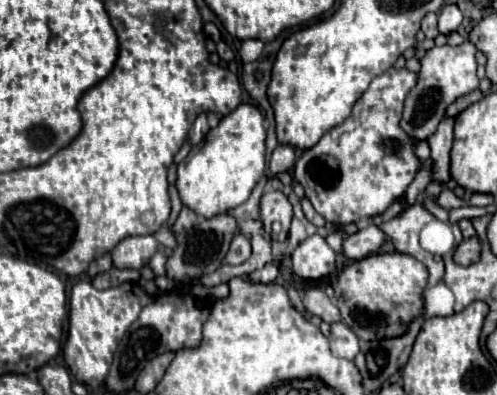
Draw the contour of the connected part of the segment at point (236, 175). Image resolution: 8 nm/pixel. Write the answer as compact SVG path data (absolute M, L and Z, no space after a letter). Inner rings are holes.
M242 103L236 111L220 119L218 127L210 129L202 143L194 145L188 157L178 165L178 193L182 203L202 217L226 213L244 203L266 169L266 129L262 113Z

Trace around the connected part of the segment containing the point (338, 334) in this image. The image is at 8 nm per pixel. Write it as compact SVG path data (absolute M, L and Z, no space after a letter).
M332 323L332 333L330 333L330 349L336 357L342 359L354 359L358 355L358 337L354 331L344 325L344 323Z

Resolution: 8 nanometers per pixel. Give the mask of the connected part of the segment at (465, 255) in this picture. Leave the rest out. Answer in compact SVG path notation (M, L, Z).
M476 237L464 239L464 241L458 245L456 253L454 253L454 261L456 261L458 265L470 265L470 263L480 261L480 243L478 243L478 239L476 239Z

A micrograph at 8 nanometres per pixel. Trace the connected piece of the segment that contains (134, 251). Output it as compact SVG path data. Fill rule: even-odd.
M136 235L136 237L126 237L116 245L112 251L112 263L118 269L142 269L150 257L156 253L158 241L154 235Z

